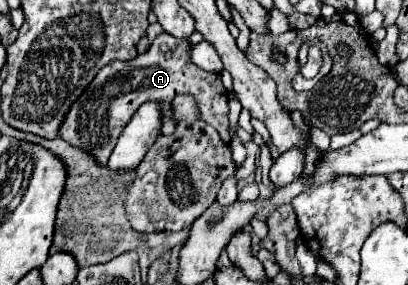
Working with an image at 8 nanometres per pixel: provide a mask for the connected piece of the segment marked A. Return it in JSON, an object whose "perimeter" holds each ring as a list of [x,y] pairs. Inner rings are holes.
{"perimeter":[[[165,32],[159,34],[145,54],[135,56],[131,62],[109,62],[99,70],[93,78],[91,86],[73,102],[67,118],[63,118],[63,126],[59,128],[59,136],[73,146],[93,154],[99,164],[109,160],[111,150],[117,144],[121,130],[127,126],[135,110],[147,102],[157,100],[161,106],[169,108],[165,114],[163,134],[171,134],[175,128],[175,118],[171,118],[171,102],[179,94],[189,94],[195,98],[199,108],[199,118],[209,122],[225,142],[229,142],[229,122],[227,122],[227,96],[225,88],[217,74],[205,72],[197,64],[191,62],[191,44],[189,40],[179,40],[173,48],[173,38]]]}

